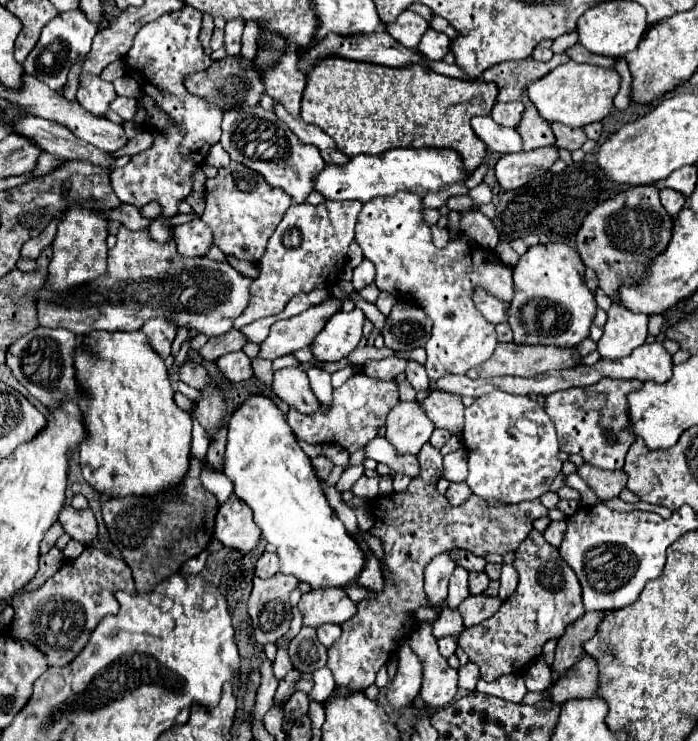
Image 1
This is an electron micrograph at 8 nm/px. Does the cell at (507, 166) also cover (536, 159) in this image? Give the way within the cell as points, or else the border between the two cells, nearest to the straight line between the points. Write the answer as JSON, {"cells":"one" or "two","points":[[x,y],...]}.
{"cells":"one","points":[[519,161]]}

